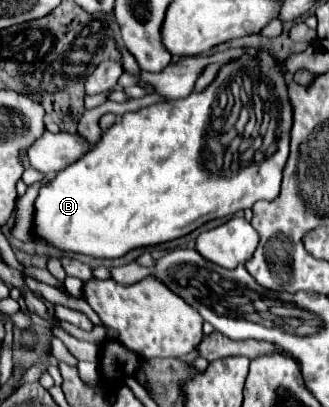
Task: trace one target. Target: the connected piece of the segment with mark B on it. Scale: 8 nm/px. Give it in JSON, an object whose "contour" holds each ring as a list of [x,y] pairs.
{"contour":[[[261,51],[261,59],[251,59],[249,55],[245,55],[239,61],[223,65],[217,79],[203,93],[193,91],[185,99],[157,103],[157,105],[139,109],[135,113],[125,113],[123,117],[119,117],[117,123],[105,131],[101,141],[89,153],[85,153],[79,161],[75,161],[73,165],[59,171],[55,175],[55,179],[51,179],[49,183],[45,183],[39,189],[39,197],[35,199],[35,213],[33,213],[33,237],[43,241],[45,245],[57,247],[67,253],[81,253],[81,255],[89,255],[89,257],[97,257],[97,259],[117,259],[117,257],[123,257],[125,253],[129,253],[131,249],[159,245],[159,243],[167,243],[171,239],[183,237],[183,235],[199,229],[201,225],[205,225],[211,219],[229,217],[229,215],[235,215],[237,211],[249,209],[259,199],[273,201],[279,195],[281,171],[287,161],[287,155],[289,155],[289,129],[293,123],[291,103],[287,99],[287,85],[285,85],[279,65],[275,65],[275,63],[277,61],[271,55],[267,55],[265,51]]]}

